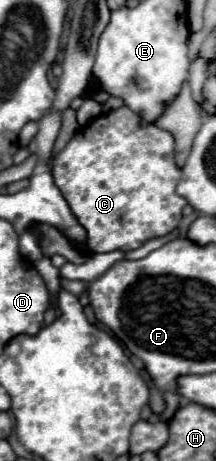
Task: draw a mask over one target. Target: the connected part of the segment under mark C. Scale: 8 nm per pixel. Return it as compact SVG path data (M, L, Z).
M127 106L105 112L97 116L93 124L79 130L53 160L53 178L57 188L61 188L61 194L65 196L73 216L77 216L85 232L89 232L89 244L85 244L85 248L81 248L81 244L73 244L85 254L103 254L115 250L129 252L153 238L163 238L179 226L181 210L187 204L187 200L175 192L181 170L175 166L173 136L155 124L141 126L139 116Z

